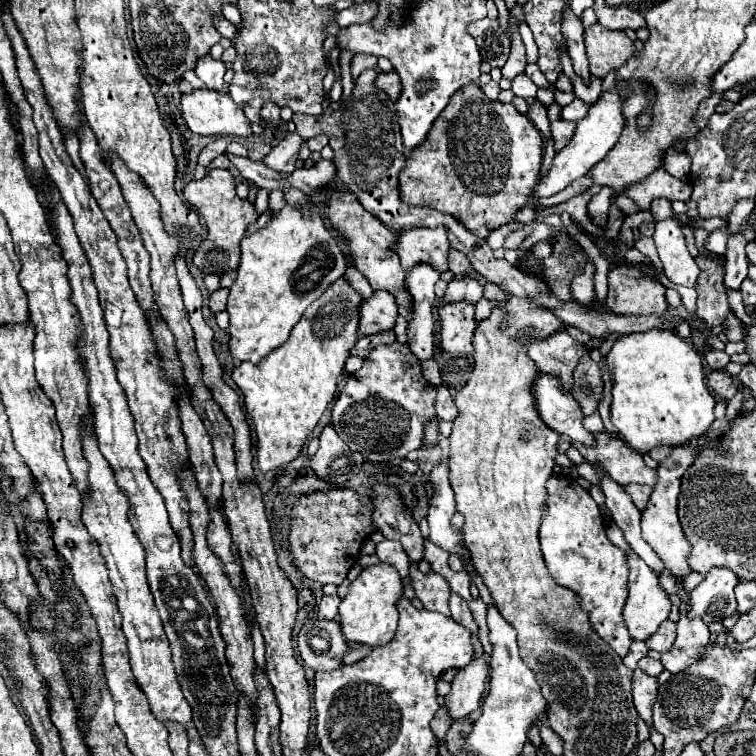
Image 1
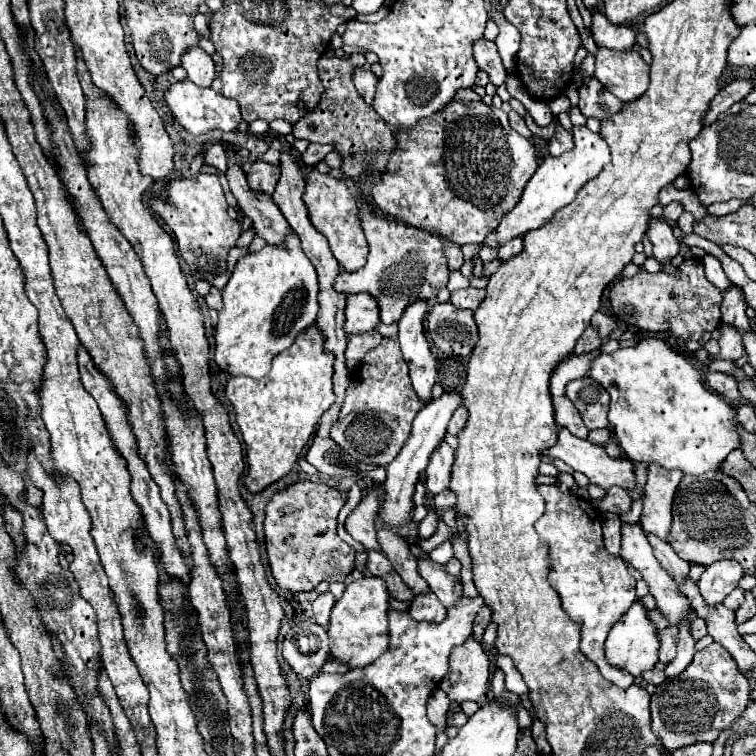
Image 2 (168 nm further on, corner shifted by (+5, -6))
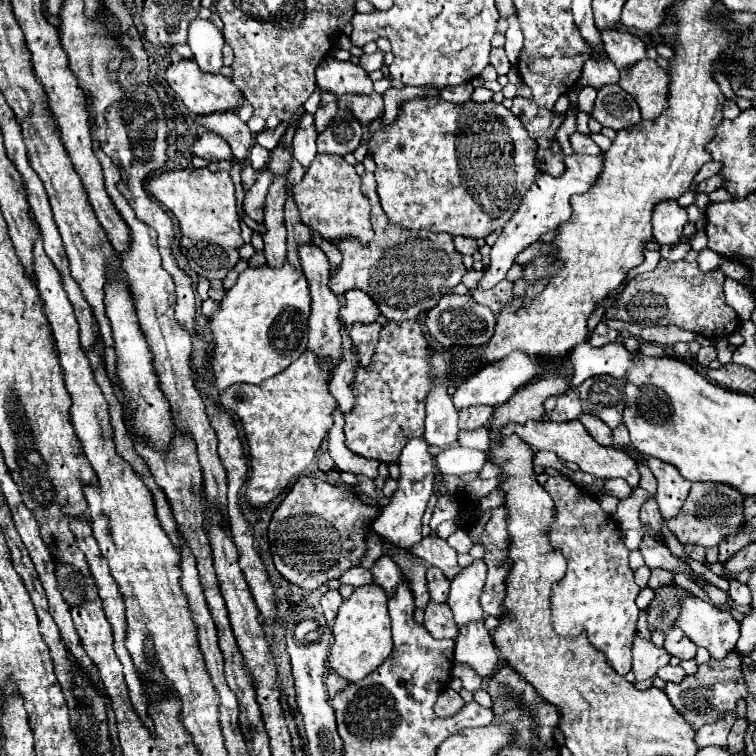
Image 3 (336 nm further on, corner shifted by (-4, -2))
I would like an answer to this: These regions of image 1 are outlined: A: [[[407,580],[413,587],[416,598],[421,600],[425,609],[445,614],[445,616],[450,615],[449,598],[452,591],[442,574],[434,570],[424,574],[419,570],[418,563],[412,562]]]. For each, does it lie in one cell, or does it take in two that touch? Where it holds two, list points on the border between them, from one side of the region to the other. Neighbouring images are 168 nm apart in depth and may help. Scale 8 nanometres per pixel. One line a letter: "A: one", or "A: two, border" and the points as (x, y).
A: one

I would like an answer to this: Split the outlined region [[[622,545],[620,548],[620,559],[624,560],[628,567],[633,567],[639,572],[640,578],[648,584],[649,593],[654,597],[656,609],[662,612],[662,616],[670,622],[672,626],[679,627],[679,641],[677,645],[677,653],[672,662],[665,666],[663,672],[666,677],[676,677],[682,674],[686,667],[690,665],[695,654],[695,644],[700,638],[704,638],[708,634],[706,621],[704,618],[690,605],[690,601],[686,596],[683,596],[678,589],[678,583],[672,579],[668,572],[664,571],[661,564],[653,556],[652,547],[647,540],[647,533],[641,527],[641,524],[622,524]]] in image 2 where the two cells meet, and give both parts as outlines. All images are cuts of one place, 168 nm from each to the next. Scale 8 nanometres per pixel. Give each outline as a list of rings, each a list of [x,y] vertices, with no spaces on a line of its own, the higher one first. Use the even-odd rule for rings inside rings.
[[[622,524],[622,545],[620,548],[620,559],[624,560],[628,567],[633,567],[639,572],[640,578],[646,581],[648,584],[649,593],[654,597],[656,602],[656,609],[662,612],[662,616],[670,622],[672,626],[679,627],[679,624],[686,623],[690,629],[690,634],[693,640],[700,640],[708,634],[706,621],[704,618],[690,605],[690,601],[686,596],[683,596],[678,589],[678,583],[672,579],[668,572],[664,571],[661,564],[653,556],[652,547],[647,540],[647,533],[641,527],[641,524]]]
[[[679,624],[679,641],[677,645],[677,653],[672,662],[665,666],[663,672],[666,677],[676,677],[682,674],[686,667],[690,665],[695,654],[695,644],[697,640],[693,640],[688,624]]]

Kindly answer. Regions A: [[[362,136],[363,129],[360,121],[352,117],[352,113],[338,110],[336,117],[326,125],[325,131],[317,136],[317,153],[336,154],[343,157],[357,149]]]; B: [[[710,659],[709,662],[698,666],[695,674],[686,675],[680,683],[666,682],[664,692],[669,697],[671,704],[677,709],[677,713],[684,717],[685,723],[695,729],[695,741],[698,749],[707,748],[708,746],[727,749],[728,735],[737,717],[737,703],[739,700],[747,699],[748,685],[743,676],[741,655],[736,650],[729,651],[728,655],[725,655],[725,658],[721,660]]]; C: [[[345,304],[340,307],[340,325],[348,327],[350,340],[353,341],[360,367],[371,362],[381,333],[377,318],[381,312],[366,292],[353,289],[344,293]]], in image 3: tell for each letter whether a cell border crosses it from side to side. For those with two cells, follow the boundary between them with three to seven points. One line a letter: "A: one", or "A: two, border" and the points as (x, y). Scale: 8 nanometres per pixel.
A: one
B: two, border (735, 717), (730, 713), (726, 713), (712, 724), (702, 725), (695, 730)
C: two, border (375, 322), (355, 322), (348, 327)

